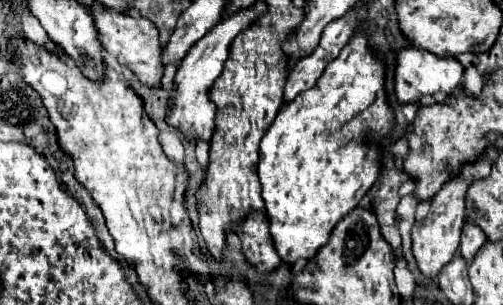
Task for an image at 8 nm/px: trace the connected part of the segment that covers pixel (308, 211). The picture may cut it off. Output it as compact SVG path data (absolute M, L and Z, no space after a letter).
M358 32L358 34L344 46L344 50L340 52L340 56L338 56L336 60L332 60L332 62L324 68L322 76L318 78L318 82L316 82L310 90L302 92L302 94L300 94L298 98L294 98L290 104L282 106L282 110L278 112L278 118L272 122L270 130L266 130L266 134L264 134L262 142L260 142L258 176L260 176L260 184L262 184L262 198L264 198L266 218L268 218L268 222L270 222L270 236L272 236L274 248L276 248L276 252L278 252L278 256L280 256L280 260L282 260L284 264L290 264L290 266L292 266L292 264L294 264L296 260L300 260L300 258L312 260L312 258L318 254L318 250L320 250L322 246L326 246L326 242L330 240L330 232L332 232L332 228L338 224L338 220L344 218L350 210L354 210L354 208L358 206L358 202L366 196L366 192L370 190L370 186L372 186L372 184L376 182L376 178L378 178L378 170L380 170L380 152L378 152L378 146L376 146L376 144L364 144L364 138L366 138L366 134L380 138L380 136L384 136L384 134L388 134L392 128L394 128L394 114L392 114L392 108L390 108L388 102L386 102L386 92L384 92L384 64L370 52L366 32Z

